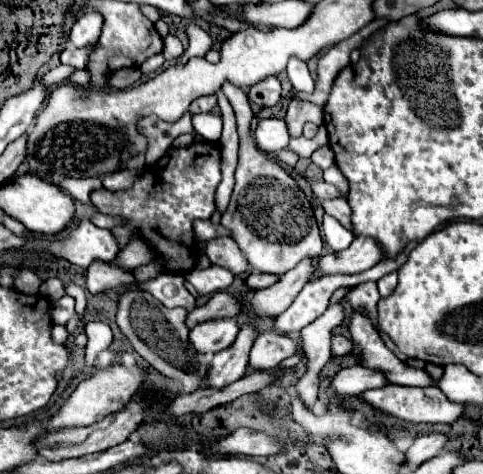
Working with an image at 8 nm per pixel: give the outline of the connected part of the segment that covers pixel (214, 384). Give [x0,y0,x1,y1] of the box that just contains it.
[204,324,258,390]

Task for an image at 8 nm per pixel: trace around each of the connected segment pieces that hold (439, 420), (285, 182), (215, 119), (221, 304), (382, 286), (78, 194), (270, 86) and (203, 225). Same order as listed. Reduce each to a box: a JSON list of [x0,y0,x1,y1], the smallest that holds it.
[[360,384,464,424],[222,84,322,276],[192,114,222,142],[186,292,240,330],[378,272,396,296],[52,178,102,206],[248,76,280,108],[192,220,224,240]]

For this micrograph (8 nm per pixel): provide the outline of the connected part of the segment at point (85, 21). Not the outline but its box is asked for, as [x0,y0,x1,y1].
[68,14,102,48]

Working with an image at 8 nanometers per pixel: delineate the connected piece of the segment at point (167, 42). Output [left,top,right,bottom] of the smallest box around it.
[162,36,184,60]

